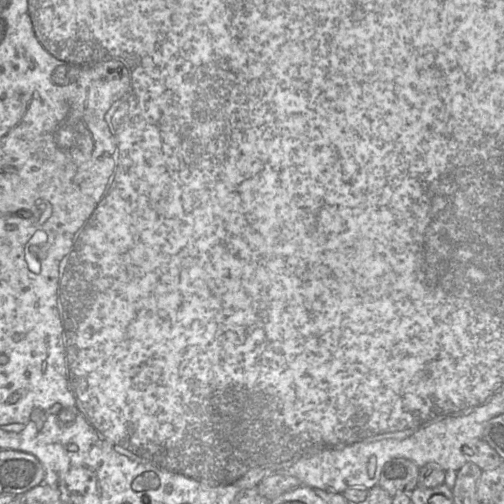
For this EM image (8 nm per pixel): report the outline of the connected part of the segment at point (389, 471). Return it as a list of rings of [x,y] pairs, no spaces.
[[[404,457],[388,461],[382,469],[378,485],[392,497],[409,494],[417,487],[419,466]]]

